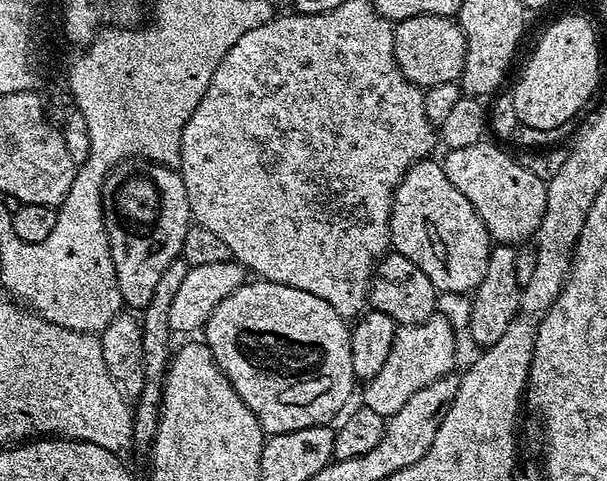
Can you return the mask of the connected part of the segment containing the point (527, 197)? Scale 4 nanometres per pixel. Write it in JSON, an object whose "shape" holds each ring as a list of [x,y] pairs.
{"shape":[[[485,140],[478,144],[470,144],[470,148],[458,148],[457,150],[448,150],[445,158],[442,158],[442,165],[450,184],[474,204],[474,212],[486,224],[488,234],[496,244],[524,244],[524,242],[533,237],[542,224],[542,216],[546,212],[547,204],[547,185],[533,172],[527,170],[520,163],[519,157],[507,154],[504,150],[499,150],[496,146],[491,146],[491,141]]]}

